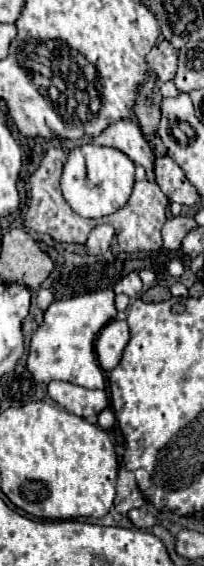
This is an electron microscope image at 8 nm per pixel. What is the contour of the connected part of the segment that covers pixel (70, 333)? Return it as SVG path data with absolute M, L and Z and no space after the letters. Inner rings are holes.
M111 289L51 303L29 343L29 373L41 383L67 381L85 389L105 389L105 373L95 357L95 337L111 319L115 319L115 315L117 309L113 305Z

